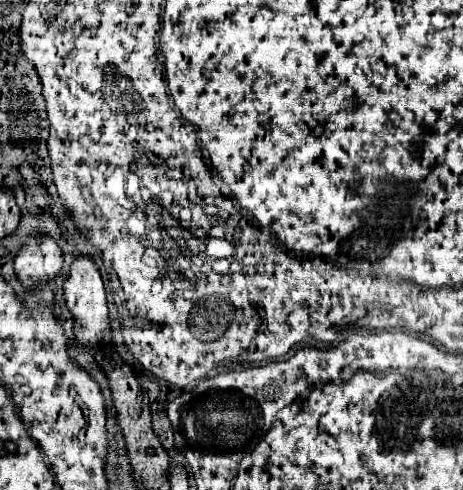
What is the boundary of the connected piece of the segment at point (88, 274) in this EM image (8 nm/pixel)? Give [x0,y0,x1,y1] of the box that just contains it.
[65,255,111,347]

